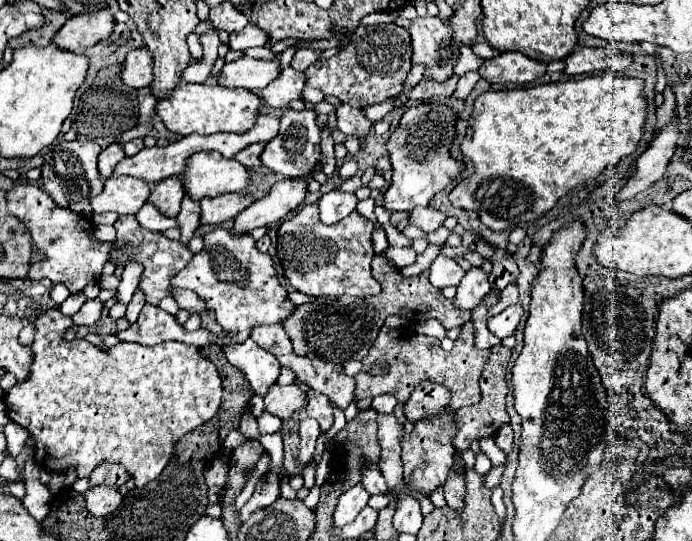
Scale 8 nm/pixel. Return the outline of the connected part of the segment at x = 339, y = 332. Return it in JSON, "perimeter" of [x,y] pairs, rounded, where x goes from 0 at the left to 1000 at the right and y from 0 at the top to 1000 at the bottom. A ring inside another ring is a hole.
{"perimeter":[[[543,471],[538,482],[540,516],[549,523],[552,538],[543,549],[460,549],[451,560],[425,567],[422,582],[410,590],[410,608],[425,634],[425,649],[439,660],[460,660],[465,667],[497,675],[506,664],[523,667],[538,630],[546,623],[549,604],[555,601],[558,586],[575,582],[590,593],[616,593],[616,590],[633,590],[645,608],[665,604],[673,597],[682,582],[682,575],[665,575],[656,567],[653,553],[645,553],[636,534],[624,530],[618,519],[618,501],[601,508],[601,512],[584,512],[575,497],[569,497],[555,471]]]}

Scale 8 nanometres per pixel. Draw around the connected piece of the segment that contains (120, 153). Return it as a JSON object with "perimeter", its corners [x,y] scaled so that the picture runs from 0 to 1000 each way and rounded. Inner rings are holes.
{"perimeter":[[[171,264],[147,275],[147,283],[142,287],[142,316],[145,316],[145,327],[147,327],[147,331],[156,331],[156,327],[162,323],[165,309],[168,309],[179,290],[182,290],[182,283],[179,283],[176,268],[171,268]]]}

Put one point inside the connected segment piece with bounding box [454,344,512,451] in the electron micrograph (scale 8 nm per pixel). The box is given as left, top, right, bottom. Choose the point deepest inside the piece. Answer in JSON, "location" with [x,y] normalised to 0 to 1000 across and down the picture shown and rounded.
{"location":[685,780]}

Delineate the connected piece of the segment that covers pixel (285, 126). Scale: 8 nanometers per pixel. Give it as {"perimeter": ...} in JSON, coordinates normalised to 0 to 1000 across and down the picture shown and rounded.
{"perimeter":[[[416,205],[405,220],[405,246],[399,257],[393,257],[382,283],[376,287],[376,298],[396,320],[405,320],[410,327],[434,327],[445,323],[457,298],[462,294],[462,238],[457,231],[454,205]]]}

